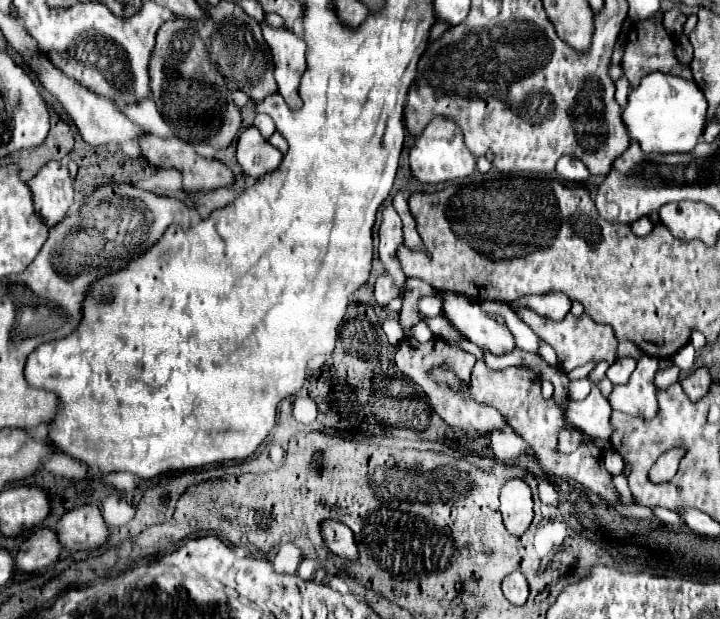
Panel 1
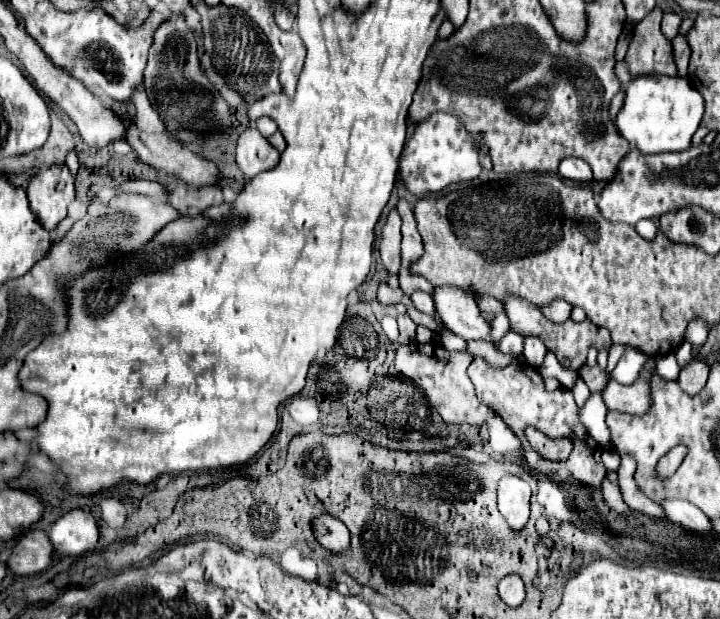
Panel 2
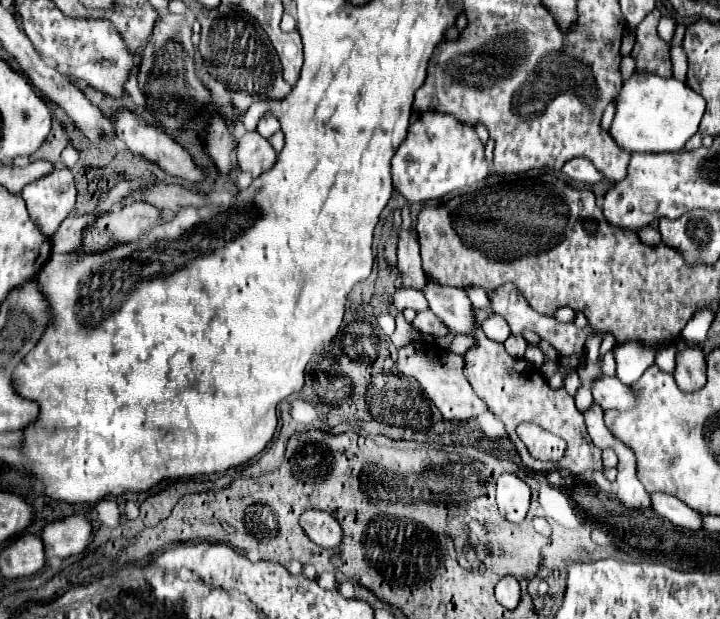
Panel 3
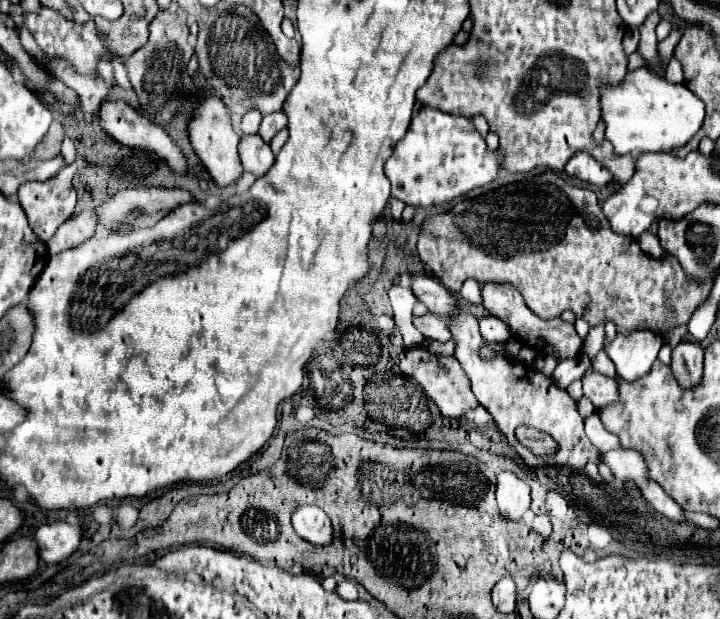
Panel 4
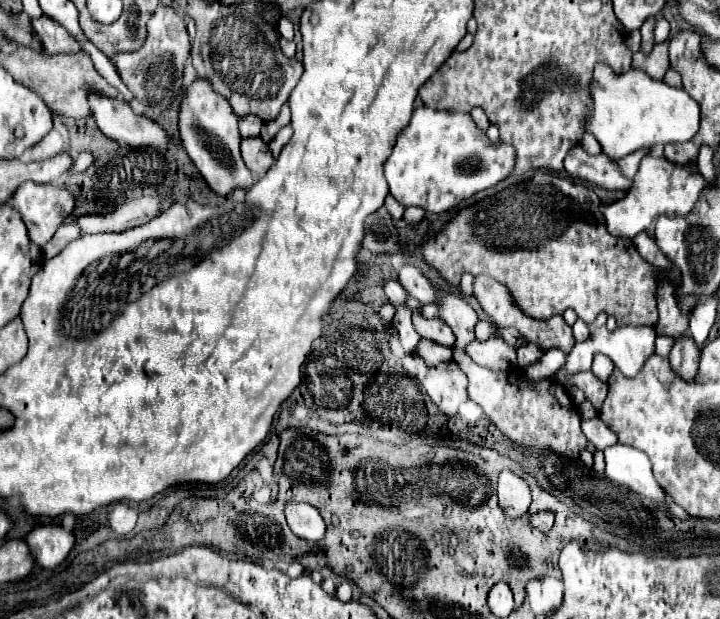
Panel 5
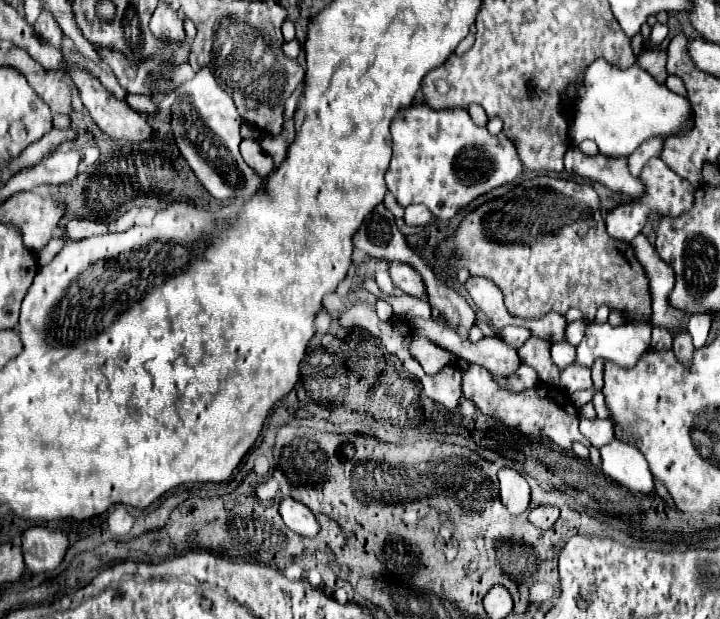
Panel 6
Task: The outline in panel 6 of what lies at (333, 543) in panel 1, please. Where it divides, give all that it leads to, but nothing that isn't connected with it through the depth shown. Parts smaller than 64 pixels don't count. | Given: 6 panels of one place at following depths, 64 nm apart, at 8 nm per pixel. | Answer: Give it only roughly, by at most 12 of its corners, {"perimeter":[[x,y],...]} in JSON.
{"perimeter":[[286,496],[280,504],[284,524],[306,538],[320,532],[308,506]]}

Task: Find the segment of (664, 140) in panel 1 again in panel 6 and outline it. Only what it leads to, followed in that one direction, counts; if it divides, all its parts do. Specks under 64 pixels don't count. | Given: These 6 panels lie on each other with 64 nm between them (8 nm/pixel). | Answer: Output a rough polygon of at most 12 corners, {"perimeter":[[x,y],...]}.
{"perimeter":[[640,66],[586,70],[572,140],[630,156],[694,128],[688,98]]}

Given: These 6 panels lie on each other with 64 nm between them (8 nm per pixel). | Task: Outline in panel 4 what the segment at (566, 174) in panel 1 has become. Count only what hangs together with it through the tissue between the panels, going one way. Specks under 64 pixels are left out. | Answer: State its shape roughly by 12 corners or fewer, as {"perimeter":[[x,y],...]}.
{"perimeter":[[588,152],[574,154],[566,174],[594,186],[614,182]]}

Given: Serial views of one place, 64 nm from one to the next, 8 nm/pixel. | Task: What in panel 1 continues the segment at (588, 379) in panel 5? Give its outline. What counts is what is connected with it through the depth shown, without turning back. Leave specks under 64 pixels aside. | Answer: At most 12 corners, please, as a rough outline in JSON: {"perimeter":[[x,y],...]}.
{"perimeter":[[642,356],[628,384],[614,386],[612,410],[658,416],[658,358]]}

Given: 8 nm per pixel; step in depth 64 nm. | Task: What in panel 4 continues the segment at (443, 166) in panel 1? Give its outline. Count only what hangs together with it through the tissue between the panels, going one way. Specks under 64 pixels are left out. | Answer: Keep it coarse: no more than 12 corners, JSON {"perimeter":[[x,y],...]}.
{"perimeter":[[422,108],[388,158],[394,198],[434,206],[492,182],[470,118]]}

